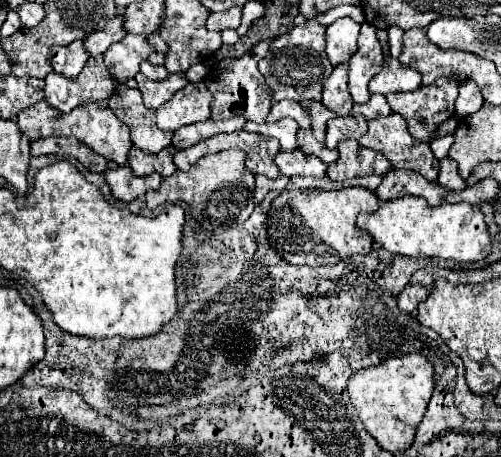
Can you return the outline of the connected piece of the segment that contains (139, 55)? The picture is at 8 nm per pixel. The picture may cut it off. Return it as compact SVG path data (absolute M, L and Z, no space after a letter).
M127 34L105 52L105 66L115 82L125 82L139 72L139 64L147 60L149 44L145 36Z

